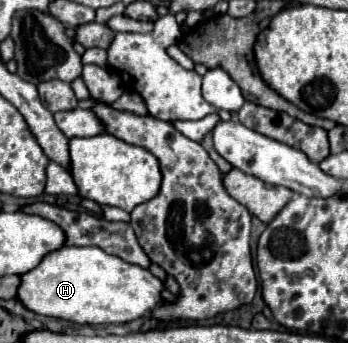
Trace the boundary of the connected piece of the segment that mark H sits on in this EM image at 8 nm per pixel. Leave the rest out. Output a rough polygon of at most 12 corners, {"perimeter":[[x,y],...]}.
{"perimeter":[[64,246],[18,298],[74,324],[126,324],[162,302],[148,268]]}

